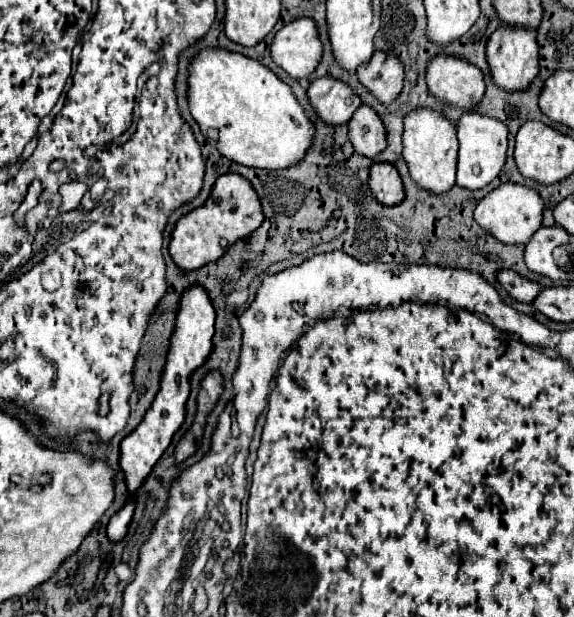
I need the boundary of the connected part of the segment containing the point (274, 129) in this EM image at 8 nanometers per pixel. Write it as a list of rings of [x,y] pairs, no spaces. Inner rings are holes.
[[[220,48],[204,50],[190,66],[188,84],[188,104],[194,120],[200,124],[200,130],[208,142],[228,160],[252,168],[284,170],[302,162],[306,150],[310,150],[314,142],[314,122],[306,116],[290,86],[282,82],[272,70],[268,72],[268,68],[260,62]]]

